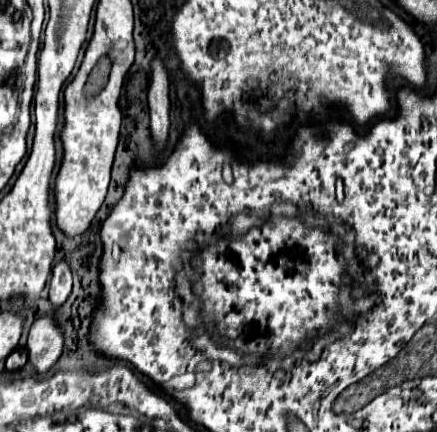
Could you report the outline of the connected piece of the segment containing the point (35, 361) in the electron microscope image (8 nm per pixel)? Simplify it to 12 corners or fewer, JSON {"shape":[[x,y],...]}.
{"shape":[[55,315],[33,323],[29,363],[47,373],[63,351]]}

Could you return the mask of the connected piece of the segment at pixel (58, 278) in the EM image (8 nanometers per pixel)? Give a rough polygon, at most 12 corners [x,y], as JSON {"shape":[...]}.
{"shape":[[65,261],[53,269],[49,301],[59,309],[71,293],[71,271]]}

